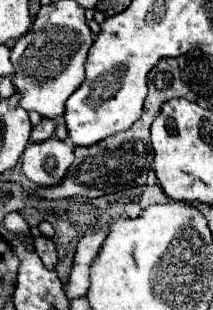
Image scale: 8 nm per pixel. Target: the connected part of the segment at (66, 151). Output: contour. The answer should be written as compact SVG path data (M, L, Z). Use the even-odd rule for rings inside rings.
M55 137L39 145L29 145L23 153L23 173L41 187L59 185L73 163L73 149Z

